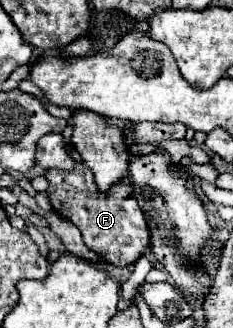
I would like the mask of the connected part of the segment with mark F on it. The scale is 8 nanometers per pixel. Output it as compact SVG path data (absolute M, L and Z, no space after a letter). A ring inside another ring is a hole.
M76 165L70 173L44 173L44 177L50 183L46 193L52 209L80 229L82 241L90 251L98 253L102 259L114 265L128 265L144 255L150 243L150 233L144 221L144 213L136 203L132 185L130 191L118 187L114 193L110 193L110 197L102 197L94 185L94 175L84 165ZM64 181L72 181L72 187L64 187Z

